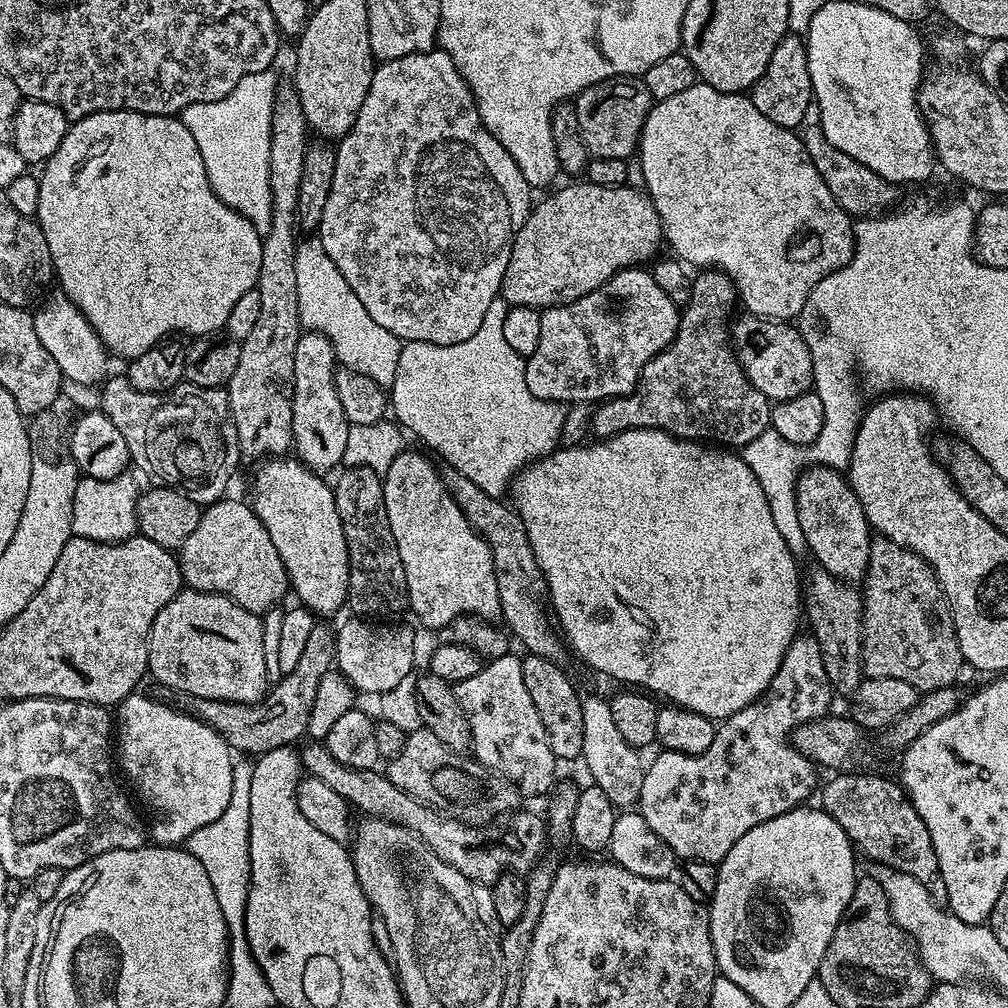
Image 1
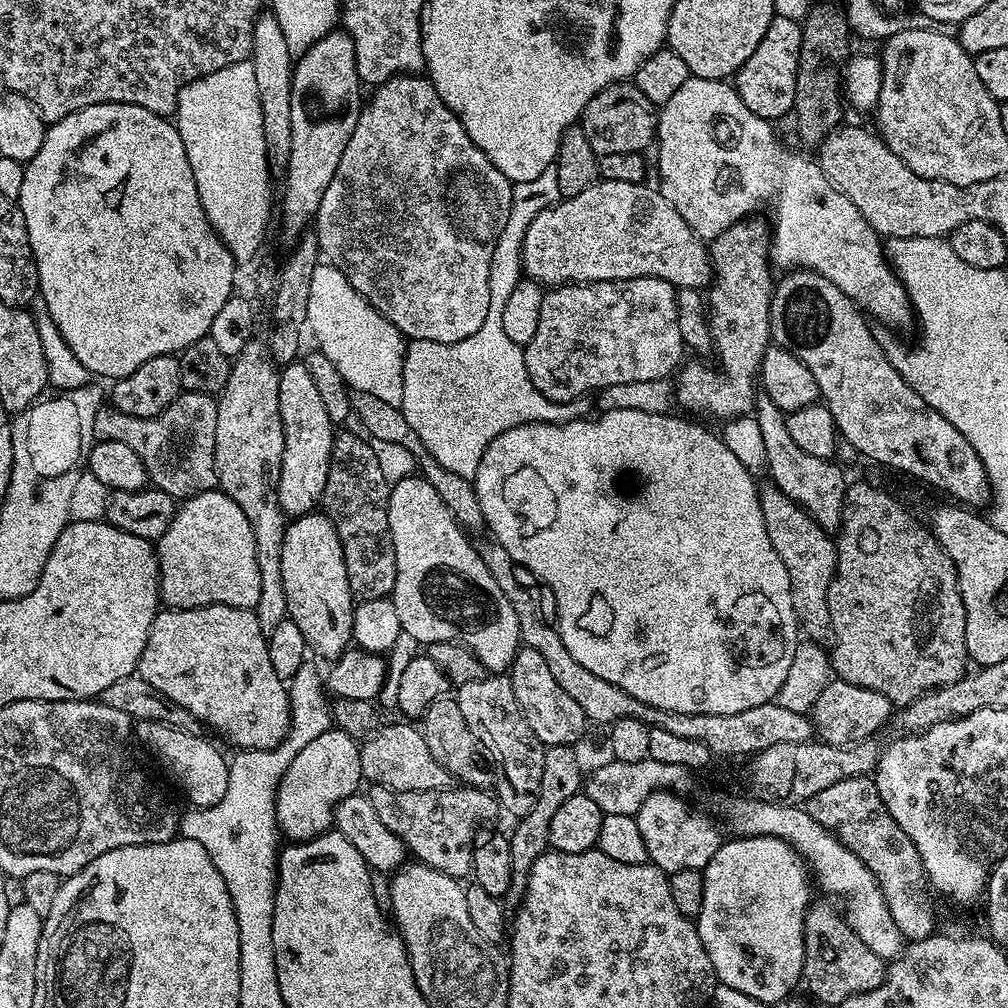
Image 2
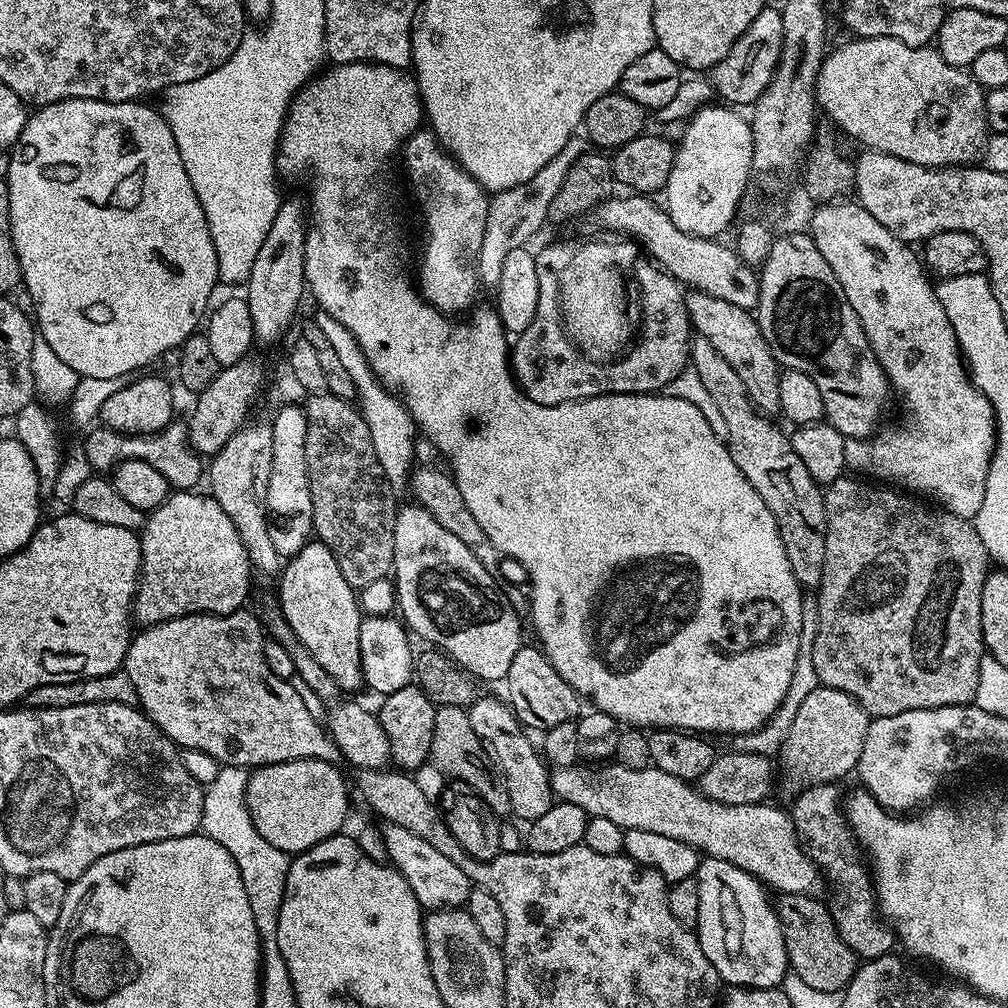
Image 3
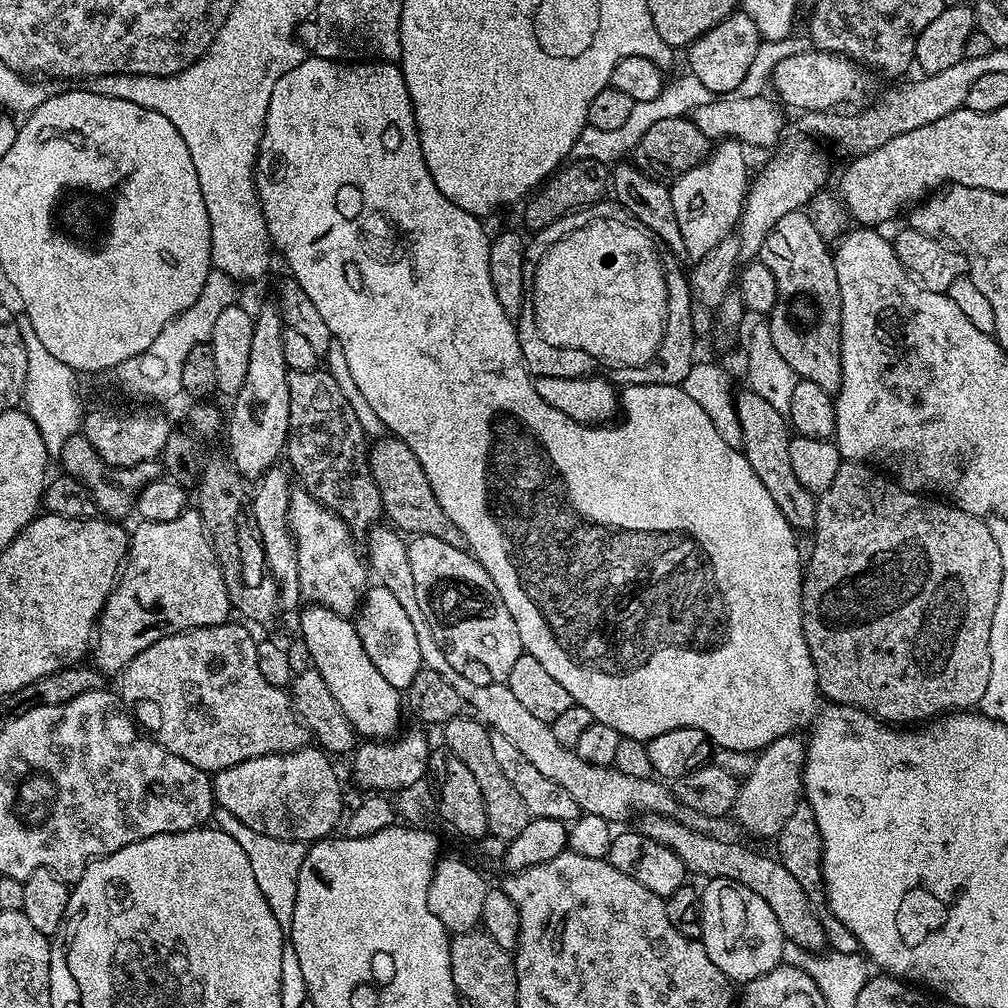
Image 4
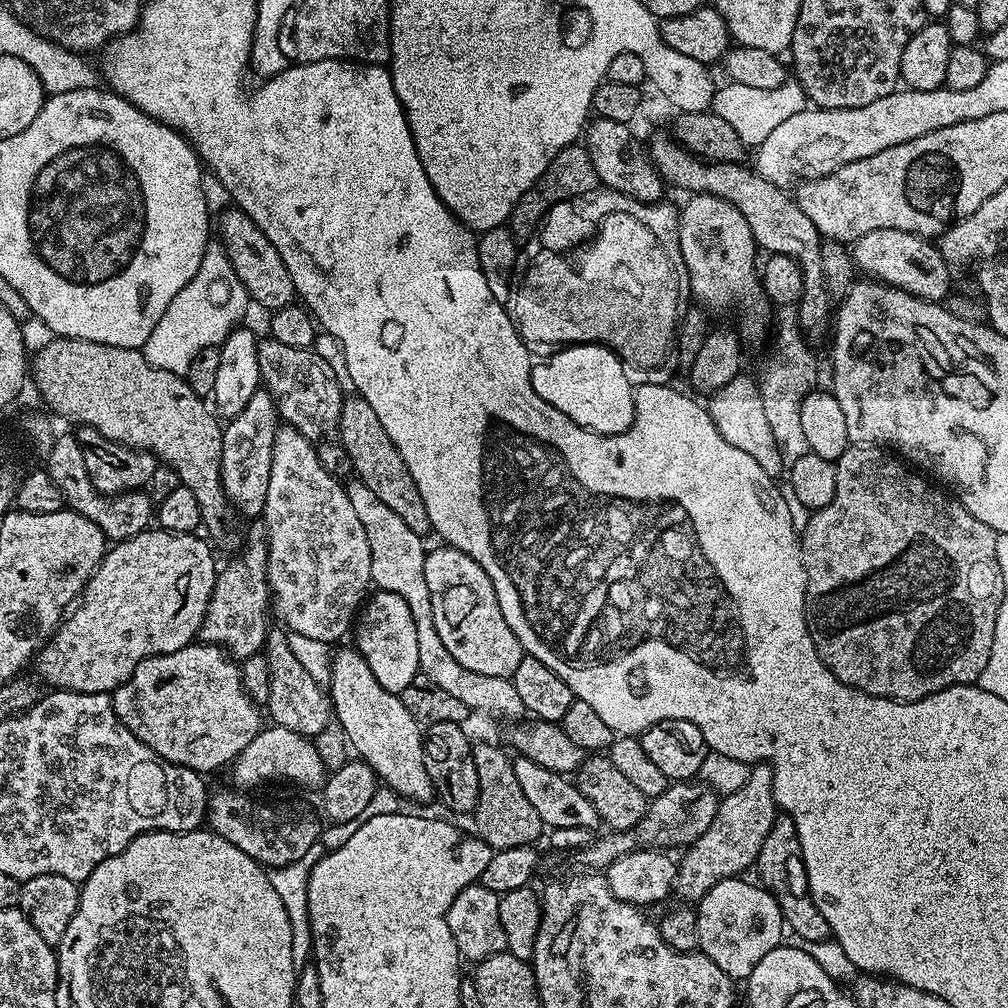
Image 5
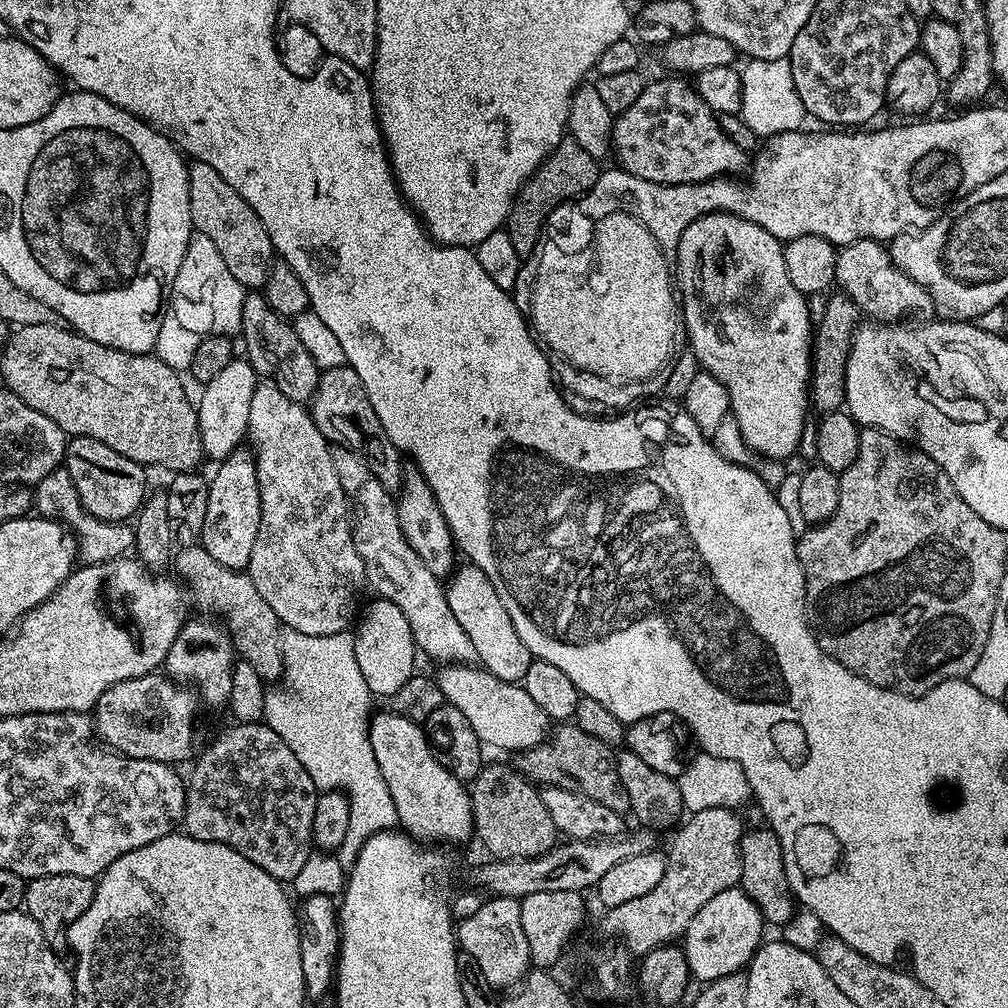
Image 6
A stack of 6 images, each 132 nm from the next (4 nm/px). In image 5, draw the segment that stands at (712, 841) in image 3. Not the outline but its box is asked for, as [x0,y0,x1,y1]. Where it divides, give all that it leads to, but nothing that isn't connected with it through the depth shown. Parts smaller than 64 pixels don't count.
[346,479,525,722]

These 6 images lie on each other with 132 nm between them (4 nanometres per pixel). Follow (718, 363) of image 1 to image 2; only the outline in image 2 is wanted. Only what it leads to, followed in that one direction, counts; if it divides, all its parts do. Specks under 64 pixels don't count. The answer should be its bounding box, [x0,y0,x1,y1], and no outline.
[674,218,774,422]

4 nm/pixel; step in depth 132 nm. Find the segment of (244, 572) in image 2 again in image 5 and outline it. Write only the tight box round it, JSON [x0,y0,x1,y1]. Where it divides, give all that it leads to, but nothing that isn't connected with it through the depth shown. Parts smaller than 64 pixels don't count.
[35,530,218,694]

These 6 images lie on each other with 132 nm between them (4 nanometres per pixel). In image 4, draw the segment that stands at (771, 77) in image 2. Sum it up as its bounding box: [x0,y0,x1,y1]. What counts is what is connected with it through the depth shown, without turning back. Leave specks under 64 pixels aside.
[686,10,762,94]

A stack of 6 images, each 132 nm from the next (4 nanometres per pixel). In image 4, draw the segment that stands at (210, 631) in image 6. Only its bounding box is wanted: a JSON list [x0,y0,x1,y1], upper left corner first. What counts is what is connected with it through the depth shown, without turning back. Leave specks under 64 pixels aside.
[252,466,302,609]

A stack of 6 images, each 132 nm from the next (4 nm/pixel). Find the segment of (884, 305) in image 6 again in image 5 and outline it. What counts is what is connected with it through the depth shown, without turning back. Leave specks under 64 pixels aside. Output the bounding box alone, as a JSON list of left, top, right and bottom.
[850,230,953,302]

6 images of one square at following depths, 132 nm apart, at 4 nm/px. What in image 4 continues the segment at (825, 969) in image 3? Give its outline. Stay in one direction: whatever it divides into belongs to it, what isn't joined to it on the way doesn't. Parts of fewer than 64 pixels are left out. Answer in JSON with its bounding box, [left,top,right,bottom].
[638,812,826,953]

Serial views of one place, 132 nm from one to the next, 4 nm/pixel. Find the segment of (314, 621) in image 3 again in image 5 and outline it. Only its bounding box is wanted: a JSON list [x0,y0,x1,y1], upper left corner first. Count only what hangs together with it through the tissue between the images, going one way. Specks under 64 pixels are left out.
[327,647,434,800]

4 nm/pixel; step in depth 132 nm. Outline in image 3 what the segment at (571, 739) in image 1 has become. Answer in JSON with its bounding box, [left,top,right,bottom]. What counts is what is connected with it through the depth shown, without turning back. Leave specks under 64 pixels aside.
[502,646,581,730]

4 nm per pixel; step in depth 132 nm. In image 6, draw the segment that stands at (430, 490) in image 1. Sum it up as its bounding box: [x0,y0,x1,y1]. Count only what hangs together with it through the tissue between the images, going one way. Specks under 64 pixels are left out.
[444,562,534,684]

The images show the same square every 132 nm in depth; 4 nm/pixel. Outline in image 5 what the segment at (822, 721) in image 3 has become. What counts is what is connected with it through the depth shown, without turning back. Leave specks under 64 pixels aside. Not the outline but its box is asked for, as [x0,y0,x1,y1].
[675,764,778,902]

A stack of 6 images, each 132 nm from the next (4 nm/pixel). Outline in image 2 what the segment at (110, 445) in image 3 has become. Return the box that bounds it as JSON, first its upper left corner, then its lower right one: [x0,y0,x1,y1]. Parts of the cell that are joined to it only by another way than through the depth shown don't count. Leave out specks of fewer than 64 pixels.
[93,391,217,498]

